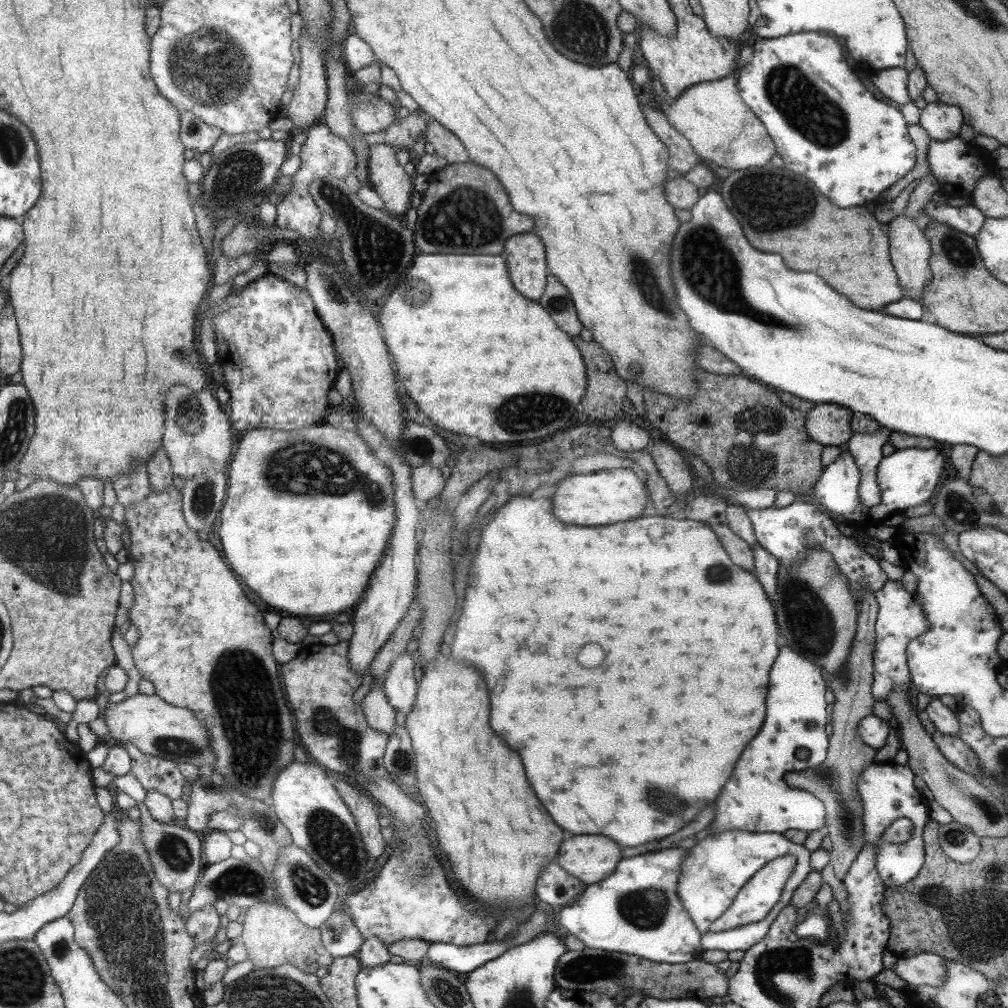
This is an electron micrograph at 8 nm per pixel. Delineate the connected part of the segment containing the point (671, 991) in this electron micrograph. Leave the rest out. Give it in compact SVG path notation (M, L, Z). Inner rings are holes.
M589 947L580 952L570 950L562 956L556 970L556 985L559 988L579 990L584 993L586 990L598 990L600 994L609 995L610 998L620 994L622 990L630 990L631 996L640 992L644 997L692 998L704 1001L712 996L723 997L728 992L726 975L720 973L716 965L702 958L685 963L660 963L625 952Z

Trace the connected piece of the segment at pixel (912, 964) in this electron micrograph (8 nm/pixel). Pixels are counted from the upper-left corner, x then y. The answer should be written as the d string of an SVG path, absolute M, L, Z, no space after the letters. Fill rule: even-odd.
M932 953L915 954L898 959L893 970L908 986L936 987L946 981L946 958Z

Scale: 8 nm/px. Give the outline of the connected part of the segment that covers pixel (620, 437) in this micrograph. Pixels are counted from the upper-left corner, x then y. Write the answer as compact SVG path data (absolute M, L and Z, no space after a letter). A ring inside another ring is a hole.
M627 415L613 424L611 432L612 444L617 450L642 451L651 446L651 437L648 431L632 423Z

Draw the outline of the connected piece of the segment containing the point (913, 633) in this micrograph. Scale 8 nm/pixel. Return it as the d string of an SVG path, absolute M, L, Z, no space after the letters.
M901 581L886 582L875 592L878 602L878 614L875 622L875 648L873 662L873 685L871 692L875 701L884 701L888 693L904 689L910 693L912 678L907 663L907 648L910 641L928 629L928 620L924 616L922 605L916 603L912 593L905 590Z

